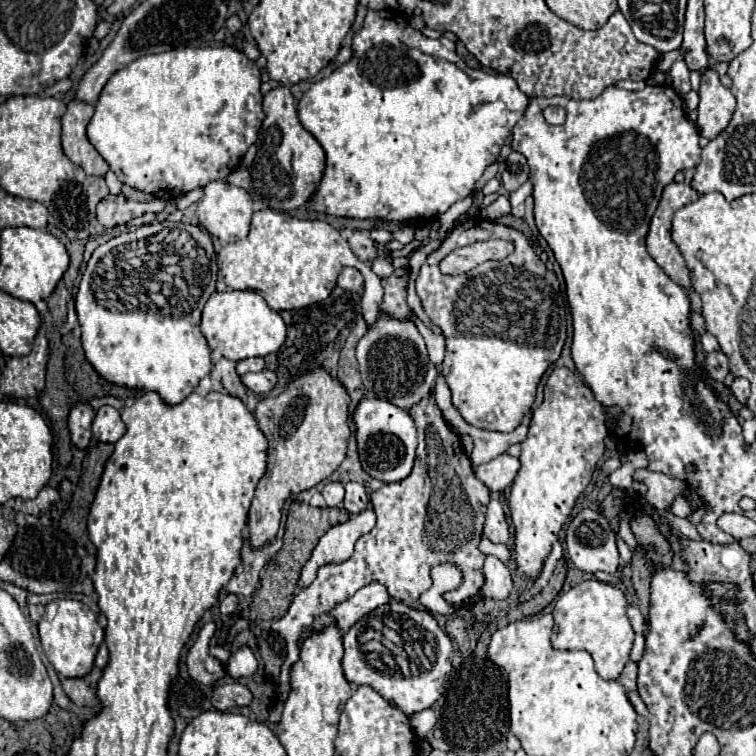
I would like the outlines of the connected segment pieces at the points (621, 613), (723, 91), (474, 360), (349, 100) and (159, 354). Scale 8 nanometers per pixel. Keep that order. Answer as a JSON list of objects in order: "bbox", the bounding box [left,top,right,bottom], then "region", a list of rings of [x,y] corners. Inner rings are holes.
[{"bbox":[552,580,634,680],"region":[[[586,580],[572,590],[560,594],[554,604],[554,628],[552,646],[556,650],[586,650],[594,658],[596,672],[606,680],[616,680],[622,674],[624,664],[630,660],[634,644],[634,630],[626,616],[624,592],[616,586]]]},{"bbox":[698,68,736,140],"region":[[[712,68],[702,72],[702,84],[698,94],[698,130],[704,138],[712,140],[732,120],[732,114],[736,110],[736,98],[728,88],[720,84],[718,74]]]},{"bbox":[416,218,566,432],"region":[[[474,218],[464,224],[456,224],[442,246],[426,258],[416,278],[416,294],[422,298],[422,306],[430,320],[444,332],[446,358],[442,374],[446,376],[446,382],[452,390],[454,408],[470,426],[482,430],[512,432],[522,422],[522,416],[532,408],[538,382],[542,380],[544,372],[560,358],[566,340],[566,304],[560,294],[556,274],[552,270],[546,270],[524,234],[498,222]],[[476,238],[508,238],[514,242],[514,252],[506,260],[480,264],[464,276],[442,276],[438,270],[440,260],[450,254],[450,250],[476,242]]]},{"bbox":[298,10,528,222],"region":[[[368,10],[366,18],[364,18],[364,28],[352,40],[354,56],[350,58],[350,62],[336,68],[328,78],[314,82],[310,86],[310,90],[304,92],[304,96],[298,102],[298,116],[300,116],[302,126],[320,142],[320,146],[326,152],[324,178],[322,178],[314,198],[310,198],[310,202],[308,202],[314,210],[324,212],[324,214],[332,214],[332,216],[360,218],[360,220],[370,220],[370,218],[372,220],[388,220],[388,222],[404,222],[404,220],[414,220],[414,218],[432,220],[432,218],[440,218],[452,204],[456,204],[458,200],[464,200],[466,196],[472,194],[474,184],[480,180],[484,170],[498,160],[500,148],[508,140],[510,130],[522,118],[526,104],[528,104],[528,96],[516,86],[516,82],[510,76],[488,74],[484,70],[468,68],[456,56],[454,42],[444,40],[444,44],[442,44],[442,40],[438,42],[438,40],[424,38],[422,32],[414,30],[404,20],[404,16],[396,14],[394,10]]]},{"bbox":[76,222,216,404],"region":[[[156,222],[136,228],[134,232],[120,234],[110,242],[98,246],[86,264],[76,294],[76,314],[82,328],[82,346],[88,362],[94,370],[112,384],[126,388],[154,390],[168,404],[182,402],[198,382],[210,372],[210,346],[200,332],[200,314],[208,298],[216,292],[216,252],[210,234],[200,226],[188,226],[182,222]],[[190,240],[190,272],[180,274],[182,284],[166,284],[166,278],[178,282],[176,274],[166,274],[164,258],[182,256],[184,246]]]}]

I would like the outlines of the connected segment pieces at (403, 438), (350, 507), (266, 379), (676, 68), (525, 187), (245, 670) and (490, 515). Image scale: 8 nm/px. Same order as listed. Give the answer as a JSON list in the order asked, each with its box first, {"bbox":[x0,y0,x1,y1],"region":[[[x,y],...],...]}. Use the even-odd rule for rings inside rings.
[{"bbox":[352,398,416,482],"region":[[[362,398],[352,414],[356,424],[356,446],[364,472],[382,482],[400,482],[412,472],[416,454],[416,426],[412,416],[380,398]]]},{"bbox":[344,482,370,514],"region":[[[348,482],[346,484],[346,496],[344,496],[344,508],[350,514],[358,514],[358,512],[366,510],[368,504],[370,504],[370,496],[368,496],[366,488],[358,482]]]},{"bbox":[242,370,278,394],"region":[[[262,370],[256,374],[246,374],[242,376],[242,382],[246,384],[246,388],[250,388],[256,394],[268,394],[276,384],[278,384],[278,374],[272,370]]]},{"bbox":[672,62,691,96],"region":[[[674,62],[672,64],[672,78],[674,78],[674,90],[684,96],[691,90],[690,72],[684,66],[684,62]]]},{"bbox":[510,182,532,206],"region":[[[528,182],[528,184],[522,184],[522,188],[518,188],[516,192],[510,194],[510,204],[512,204],[512,206],[522,204],[530,194],[532,194],[532,184],[530,184],[530,182]]]},{"bbox":[224,646,258,680],"region":[[[240,646],[236,652],[232,652],[230,660],[224,662],[224,670],[230,678],[238,680],[242,676],[252,676],[258,668],[258,662],[248,646]]]},{"bbox":[484,498,508,544],"region":[[[492,498],[486,510],[486,522],[484,522],[484,536],[494,542],[494,544],[504,544],[508,542],[508,524],[506,524],[506,516],[504,510],[498,502],[498,498]]]}]

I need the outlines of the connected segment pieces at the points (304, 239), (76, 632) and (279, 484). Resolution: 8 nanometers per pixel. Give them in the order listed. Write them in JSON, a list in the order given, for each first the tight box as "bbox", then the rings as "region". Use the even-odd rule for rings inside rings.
[{"bbox":[218,210,384,328],"region":[[[276,210],[254,212],[246,240],[222,246],[218,252],[218,266],[228,288],[254,290],[276,312],[306,308],[328,298],[332,288],[336,286],[340,270],[352,266],[364,276],[366,288],[362,292],[361,300],[364,300],[364,322],[368,328],[376,324],[380,312],[378,306],[384,294],[380,278],[370,270],[368,264],[356,258],[348,242],[328,222],[300,220]]]},{"bbox":[38,600,104,678],"region":[[[54,600],[46,606],[42,620],[38,622],[40,642],[46,658],[54,670],[64,678],[82,678],[94,668],[98,646],[104,640],[104,630],[98,626],[96,614],[78,600]]]},{"bbox":[248,368,350,550],"region":[[[322,368],[300,374],[282,394],[270,396],[270,398],[264,398],[258,402],[254,416],[258,420],[260,430],[268,438],[268,470],[266,470],[266,476],[256,486],[256,496],[252,500],[252,508],[248,514],[248,538],[250,538],[250,544],[254,550],[264,548],[266,544],[270,544],[276,538],[284,502],[292,494],[308,490],[308,488],[316,486],[318,482],[330,478],[332,472],[344,460],[346,444],[348,444],[348,436],[350,436],[350,428],[346,424],[348,402],[350,402],[350,398],[346,394],[346,390],[342,388],[342,384],[338,380],[334,380]]]}]

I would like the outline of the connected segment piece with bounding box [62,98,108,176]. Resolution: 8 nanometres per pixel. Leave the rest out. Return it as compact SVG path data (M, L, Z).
M76 98L68 104L66 114L62 116L62 148L74 164L84 168L86 174L104 176L108 172L108 164L86 138L86 126L92 116L92 104L86 104Z

